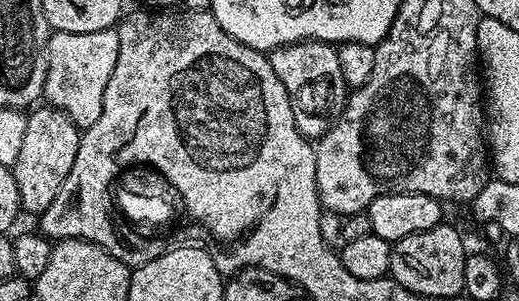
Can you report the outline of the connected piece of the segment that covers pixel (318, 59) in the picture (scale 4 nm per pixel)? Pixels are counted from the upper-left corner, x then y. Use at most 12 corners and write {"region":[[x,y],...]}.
{"region":[[306,40],[268,55],[295,124],[319,140],[347,97],[337,46]]}

